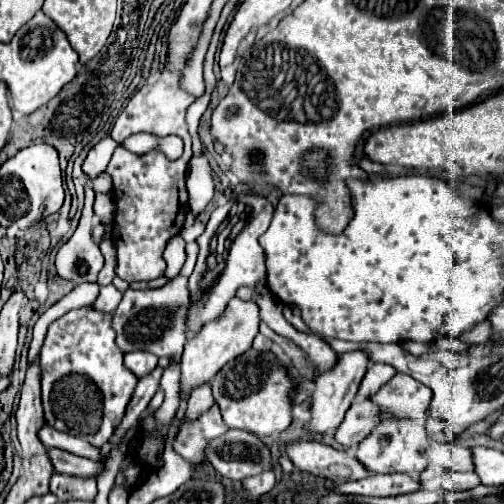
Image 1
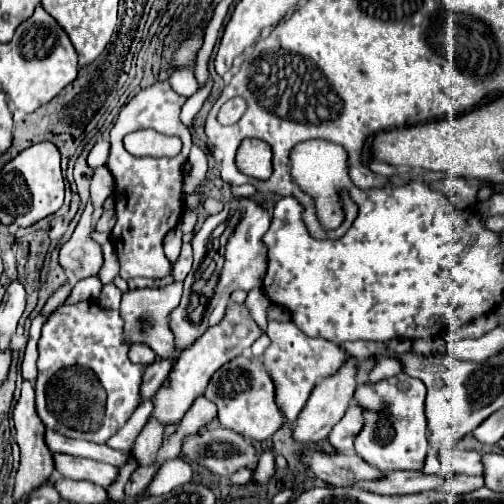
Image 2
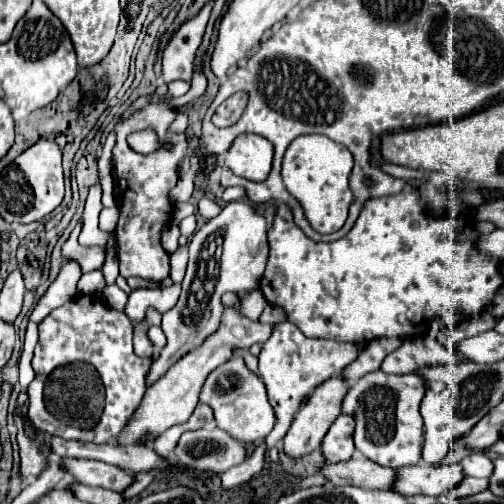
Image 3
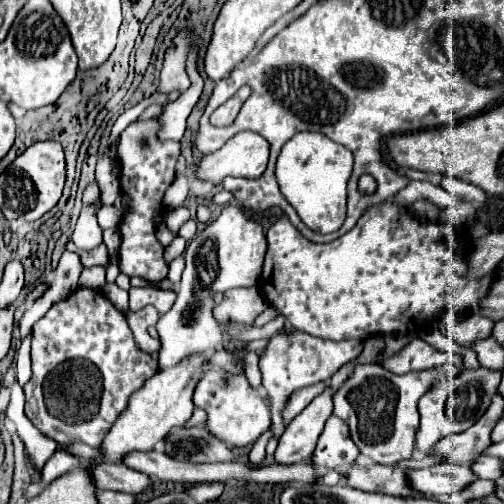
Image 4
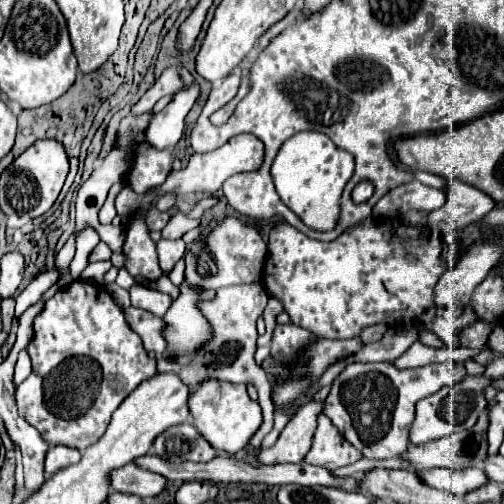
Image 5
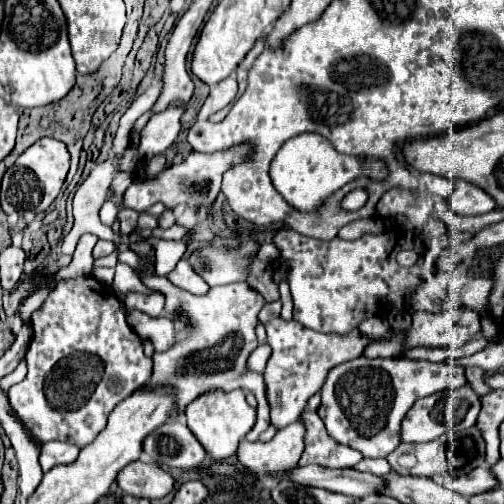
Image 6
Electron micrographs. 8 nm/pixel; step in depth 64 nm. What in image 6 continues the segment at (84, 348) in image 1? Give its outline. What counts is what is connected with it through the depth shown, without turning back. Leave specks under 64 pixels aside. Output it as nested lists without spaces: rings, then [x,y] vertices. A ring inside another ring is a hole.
[[[94,276],[62,280],[46,298],[42,308],[30,316],[34,334],[26,352],[28,376],[8,390],[8,398],[14,412],[40,442],[60,440],[84,448],[104,428],[108,414],[116,404],[136,388],[142,388],[148,382],[148,376],[152,376],[152,358],[144,354],[140,336],[128,326],[126,310],[112,292],[114,290],[110,286],[98,282]]]

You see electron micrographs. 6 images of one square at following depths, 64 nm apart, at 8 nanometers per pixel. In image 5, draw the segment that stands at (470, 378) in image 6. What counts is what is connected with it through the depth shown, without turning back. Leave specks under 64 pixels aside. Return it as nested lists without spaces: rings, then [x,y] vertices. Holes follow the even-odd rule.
[[[489,386],[484,391],[485,398],[489,403],[489,407],[480,414],[480,420],[468,428],[468,432],[456,432],[456,434],[448,434],[440,440],[434,440],[434,442],[428,442],[424,446],[408,446],[408,452],[402,456],[404,460],[410,460],[414,462],[414,468],[416,470],[426,470],[426,468],[452,468],[452,470],[462,470],[462,468],[470,468],[470,466],[480,466],[484,462],[484,456],[488,454],[486,446],[488,446],[488,425],[489,425],[489,409],[492,408],[492,404],[496,404],[496,394],[498,389],[493,386]]]

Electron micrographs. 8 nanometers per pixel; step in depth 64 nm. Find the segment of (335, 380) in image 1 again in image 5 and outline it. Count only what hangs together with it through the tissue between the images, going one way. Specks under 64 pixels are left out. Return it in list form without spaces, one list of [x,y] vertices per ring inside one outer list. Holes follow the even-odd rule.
[[[306,402],[294,418],[282,430],[278,442],[272,448],[260,448],[256,458],[262,464],[282,464],[282,462],[302,462],[308,448],[312,446],[312,436],[316,430],[318,416],[324,414],[324,402]]]

